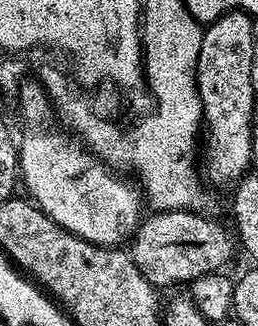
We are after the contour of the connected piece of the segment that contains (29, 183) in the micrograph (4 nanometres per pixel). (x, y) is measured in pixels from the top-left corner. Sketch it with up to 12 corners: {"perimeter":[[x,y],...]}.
{"perimeter":[[60,130],[18,138],[27,197],[63,230],[119,247],[141,187]]}

